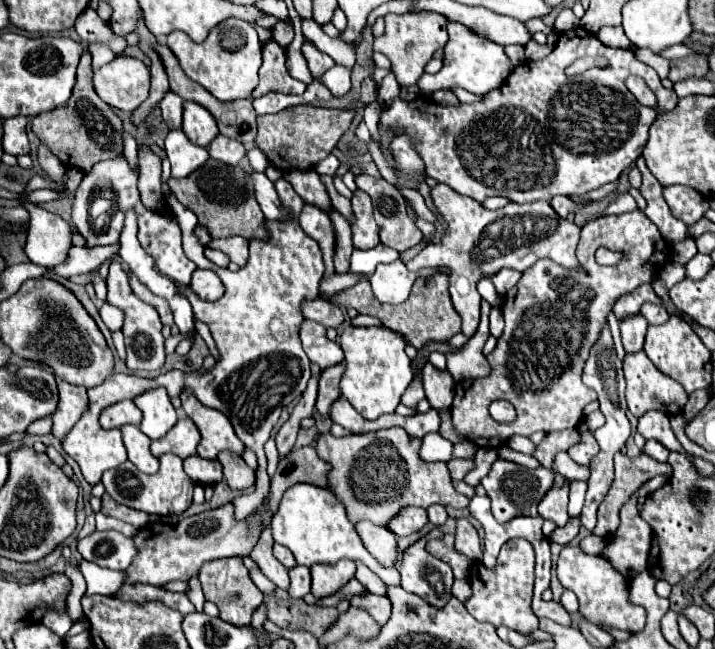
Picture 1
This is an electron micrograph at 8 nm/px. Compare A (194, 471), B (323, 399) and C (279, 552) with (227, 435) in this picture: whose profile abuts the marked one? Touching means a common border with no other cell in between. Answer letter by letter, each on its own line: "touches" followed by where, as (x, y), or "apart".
A: touches (205, 458)
B: apart
C: apart

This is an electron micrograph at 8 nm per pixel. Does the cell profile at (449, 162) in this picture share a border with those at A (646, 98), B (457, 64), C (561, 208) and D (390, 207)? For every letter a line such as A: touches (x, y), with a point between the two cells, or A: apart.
A: touches (646, 85)
B: touches (501, 83)
C: touches (557, 195)
D: apart

